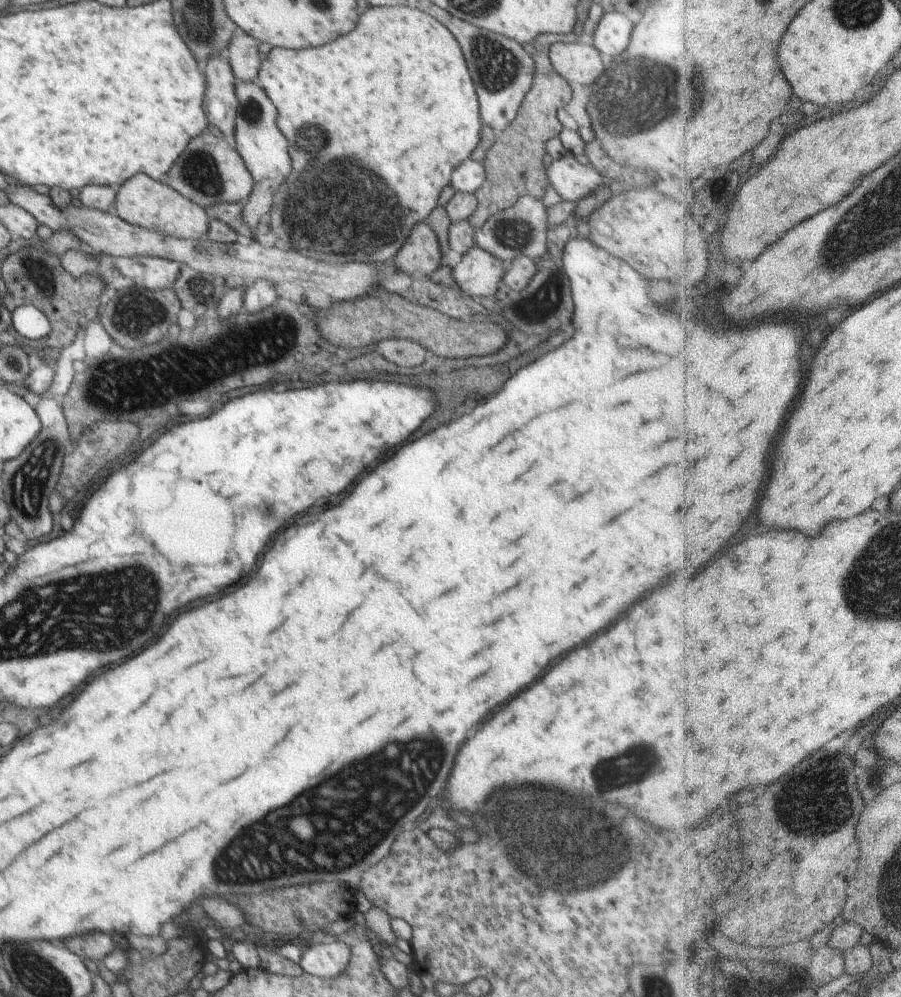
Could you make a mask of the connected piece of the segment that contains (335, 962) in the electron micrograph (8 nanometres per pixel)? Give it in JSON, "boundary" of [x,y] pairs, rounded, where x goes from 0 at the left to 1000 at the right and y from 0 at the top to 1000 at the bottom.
{"boundary":[[[372,942],[344,948],[334,959],[332,968],[339,976],[367,982],[384,973],[388,962],[390,950]]]}

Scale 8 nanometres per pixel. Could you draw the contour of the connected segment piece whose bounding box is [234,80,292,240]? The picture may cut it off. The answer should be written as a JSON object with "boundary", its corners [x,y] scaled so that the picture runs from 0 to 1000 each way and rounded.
{"boundary":[[[262,80],[261,95],[264,106],[261,118],[260,148],[270,158],[272,168],[281,179],[281,193],[271,202],[270,222],[277,228],[280,240],[284,241],[287,221],[300,213],[304,197],[320,175],[324,173],[324,156],[322,156],[321,142],[307,125],[307,108],[293,89],[285,82]]]}

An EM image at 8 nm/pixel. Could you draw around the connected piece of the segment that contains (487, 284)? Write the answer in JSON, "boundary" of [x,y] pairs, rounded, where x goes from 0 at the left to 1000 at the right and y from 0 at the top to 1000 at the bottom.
{"boundary":[[[526,247],[503,269],[503,279],[515,294],[526,299],[546,297],[553,291],[565,266],[546,254]]]}

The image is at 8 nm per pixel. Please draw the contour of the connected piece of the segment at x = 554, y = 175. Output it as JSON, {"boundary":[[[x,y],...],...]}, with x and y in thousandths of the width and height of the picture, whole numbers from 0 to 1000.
{"boundary":[[[638,156],[614,159],[606,177],[624,201],[642,202],[657,192],[664,191],[677,180],[668,177],[656,165],[645,164]]]}

